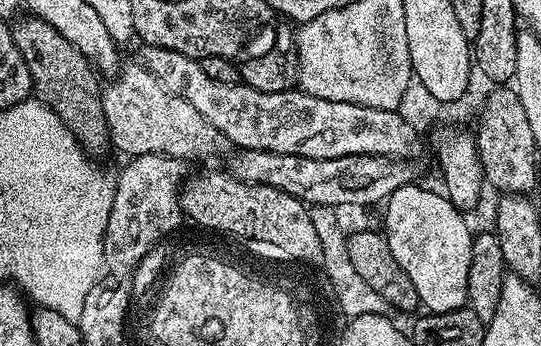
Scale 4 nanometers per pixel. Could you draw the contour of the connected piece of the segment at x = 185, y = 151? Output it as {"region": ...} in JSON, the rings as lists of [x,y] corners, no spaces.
{"region":[[[135,62],[126,68],[127,65],[108,83],[112,84],[108,88],[106,85],[101,92],[107,135],[110,143],[114,147],[116,144],[124,152],[124,157],[161,154],[172,156],[174,160],[180,162],[188,162],[187,160],[201,160],[205,156],[219,156],[223,151],[228,151],[229,145],[225,134],[221,134],[221,130],[217,130],[217,126],[213,126],[213,122],[205,118],[205,114],[200,114],[194,106],[189,106],[185,98],[177,98],[177,94],[165,90],[165,86],[161,86],[159,80],[153,78],[151,71],[144,68],[142,63]]]}

